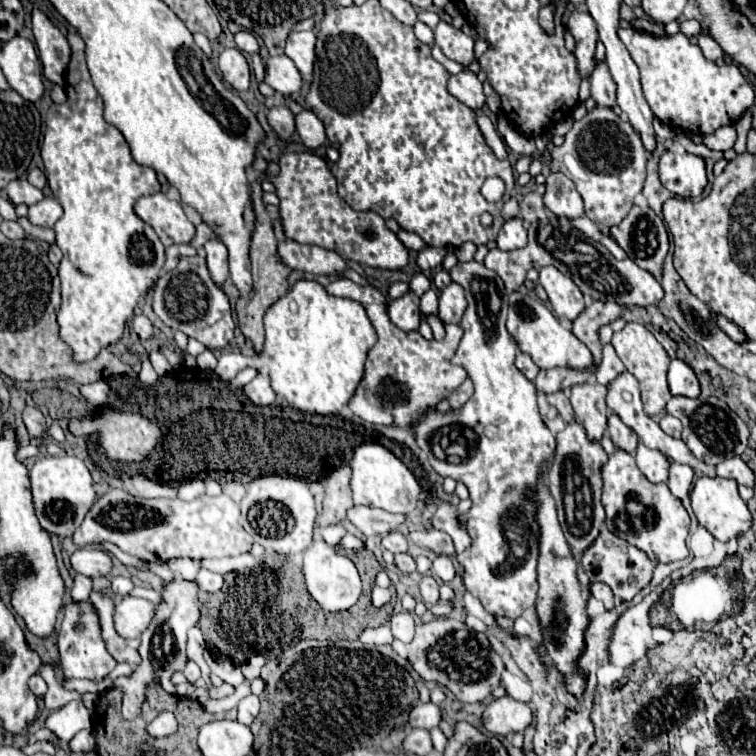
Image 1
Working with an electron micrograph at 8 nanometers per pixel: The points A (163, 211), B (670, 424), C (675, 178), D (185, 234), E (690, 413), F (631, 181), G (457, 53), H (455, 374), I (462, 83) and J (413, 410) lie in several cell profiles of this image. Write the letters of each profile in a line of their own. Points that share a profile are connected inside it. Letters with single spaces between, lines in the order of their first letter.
A D
B
C
E
F
G
H J
I

